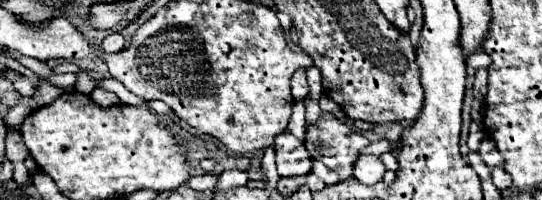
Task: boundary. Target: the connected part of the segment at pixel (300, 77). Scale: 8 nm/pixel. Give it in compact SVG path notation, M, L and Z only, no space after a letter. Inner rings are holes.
M300 70L292 76L292 96L294 96L294 100L304 100L308 96L308 82L306 82L304 70Z

